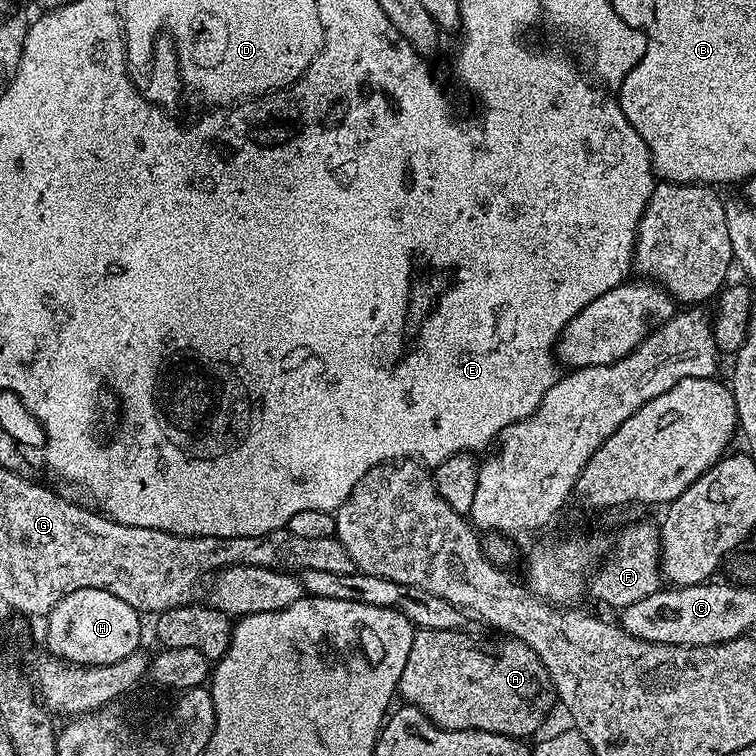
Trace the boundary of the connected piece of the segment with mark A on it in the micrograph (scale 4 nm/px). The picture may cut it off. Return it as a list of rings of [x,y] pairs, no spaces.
[[[420,630],[417,631],[414,642],[410,646],[410,658],[406,658],[406,666],[402,670],[402,678],[400,679],[399,695],[404,695],[403,703],[405,705],[417,708],[425,712],[440,728],[445,728],[447,732],[493,732],[494,734],[502,734],[503,736],[514,736],[517,738],[529,738],[544,724],[544,719],[552,712],[552,707],[557,707],[558,697],[556,691],[552,688],[550,678],[546,674],[546,666],[542,666],[542,662],[538,658],[538,654],[534,654],[534,650],[530,650],[530,646],[526,646],[524,641],[515,638],[504,638],[500,648],[492,640],[475,640],[472,636],[467,636],[467,631],[451,632],[450,630]]]

